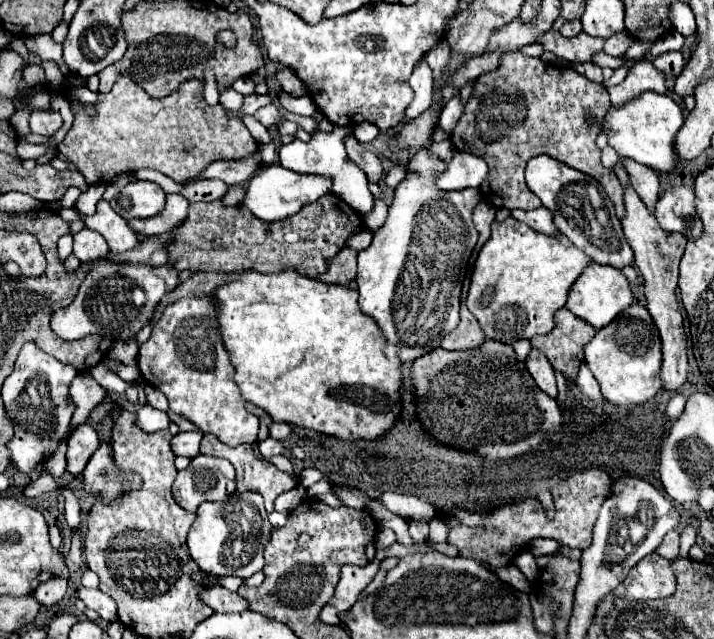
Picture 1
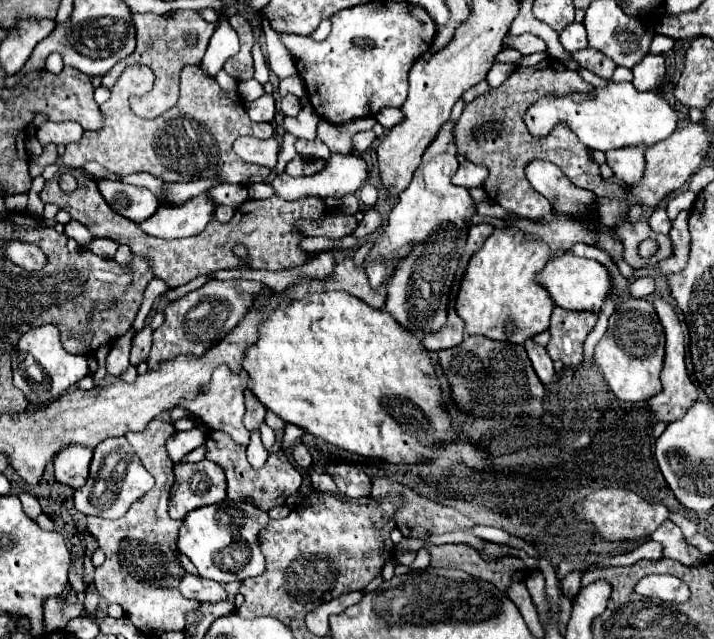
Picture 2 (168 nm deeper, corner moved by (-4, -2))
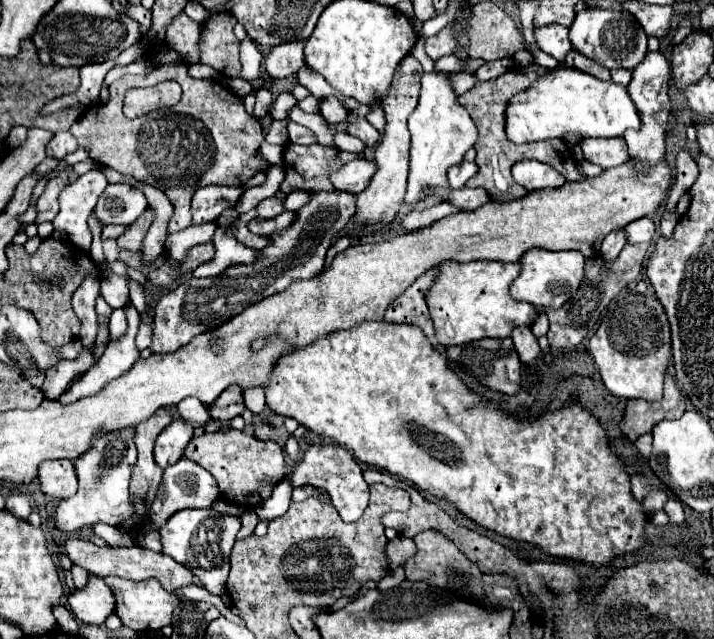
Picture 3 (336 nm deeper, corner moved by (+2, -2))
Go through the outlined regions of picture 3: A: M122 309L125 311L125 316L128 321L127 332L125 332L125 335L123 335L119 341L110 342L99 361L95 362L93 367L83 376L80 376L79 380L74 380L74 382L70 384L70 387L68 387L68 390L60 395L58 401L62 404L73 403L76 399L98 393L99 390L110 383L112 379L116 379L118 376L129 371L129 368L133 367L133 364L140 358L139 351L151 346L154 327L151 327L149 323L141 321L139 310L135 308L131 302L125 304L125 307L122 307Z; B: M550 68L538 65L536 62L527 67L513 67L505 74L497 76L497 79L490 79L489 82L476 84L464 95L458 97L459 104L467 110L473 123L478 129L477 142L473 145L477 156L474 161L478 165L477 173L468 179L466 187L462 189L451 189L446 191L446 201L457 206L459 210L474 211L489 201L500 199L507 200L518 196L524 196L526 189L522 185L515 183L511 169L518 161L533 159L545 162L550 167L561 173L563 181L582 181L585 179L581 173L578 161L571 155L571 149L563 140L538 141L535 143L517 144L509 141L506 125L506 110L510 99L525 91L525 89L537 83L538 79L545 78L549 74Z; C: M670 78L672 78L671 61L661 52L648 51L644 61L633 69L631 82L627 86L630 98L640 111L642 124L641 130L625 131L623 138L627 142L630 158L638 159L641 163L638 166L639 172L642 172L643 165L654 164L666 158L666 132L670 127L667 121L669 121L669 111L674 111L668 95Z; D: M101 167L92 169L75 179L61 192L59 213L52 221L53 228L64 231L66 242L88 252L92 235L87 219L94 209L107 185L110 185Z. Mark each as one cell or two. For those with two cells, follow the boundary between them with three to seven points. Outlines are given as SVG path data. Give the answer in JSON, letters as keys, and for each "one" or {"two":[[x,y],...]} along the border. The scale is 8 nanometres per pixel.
{"A":{"two":[[141,321],[138,324],[134,339],[135,346],[139,350]]},"B":{"two":[[466,186],[482,188],[492,199]]},"C":"one","D":"one"}

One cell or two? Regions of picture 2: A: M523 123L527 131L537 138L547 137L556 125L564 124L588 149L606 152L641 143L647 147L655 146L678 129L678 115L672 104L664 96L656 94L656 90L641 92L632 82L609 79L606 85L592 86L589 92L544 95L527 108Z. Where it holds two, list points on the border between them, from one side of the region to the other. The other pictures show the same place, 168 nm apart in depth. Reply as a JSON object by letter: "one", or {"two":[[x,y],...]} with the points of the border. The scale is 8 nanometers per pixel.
{"A":"one"}

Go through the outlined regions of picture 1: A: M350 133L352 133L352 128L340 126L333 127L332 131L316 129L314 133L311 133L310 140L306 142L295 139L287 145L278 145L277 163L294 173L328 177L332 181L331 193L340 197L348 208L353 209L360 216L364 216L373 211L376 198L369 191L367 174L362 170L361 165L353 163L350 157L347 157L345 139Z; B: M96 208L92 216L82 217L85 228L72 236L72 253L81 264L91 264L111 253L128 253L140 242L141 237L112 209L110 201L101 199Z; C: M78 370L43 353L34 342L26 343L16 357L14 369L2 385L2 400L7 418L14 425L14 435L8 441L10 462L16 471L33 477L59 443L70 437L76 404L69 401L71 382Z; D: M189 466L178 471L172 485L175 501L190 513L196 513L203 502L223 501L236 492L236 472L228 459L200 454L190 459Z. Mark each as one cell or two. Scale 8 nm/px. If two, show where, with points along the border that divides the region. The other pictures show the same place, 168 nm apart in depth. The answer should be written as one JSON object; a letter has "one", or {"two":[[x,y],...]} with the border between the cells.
{"A":"one","B":{"two":[[85,228],[96,230],[102,236],[111,252]]},"C":"one","D":"one"}

